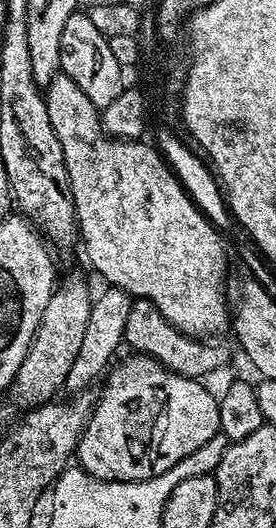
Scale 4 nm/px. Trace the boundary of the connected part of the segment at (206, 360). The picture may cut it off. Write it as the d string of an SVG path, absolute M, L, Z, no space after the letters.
M134 298L131 314L127 316L125 343L128 346L133 346L132 350L138 355L152 355L168 371L174 371L183 377L198 381L204 380L206 378L204 375L219 370L229 359L228 353L223 348L212 347L209 344L212 342L202 342L200 338L184 335L178 327L169 323L167 317L159 311L150 299Z

